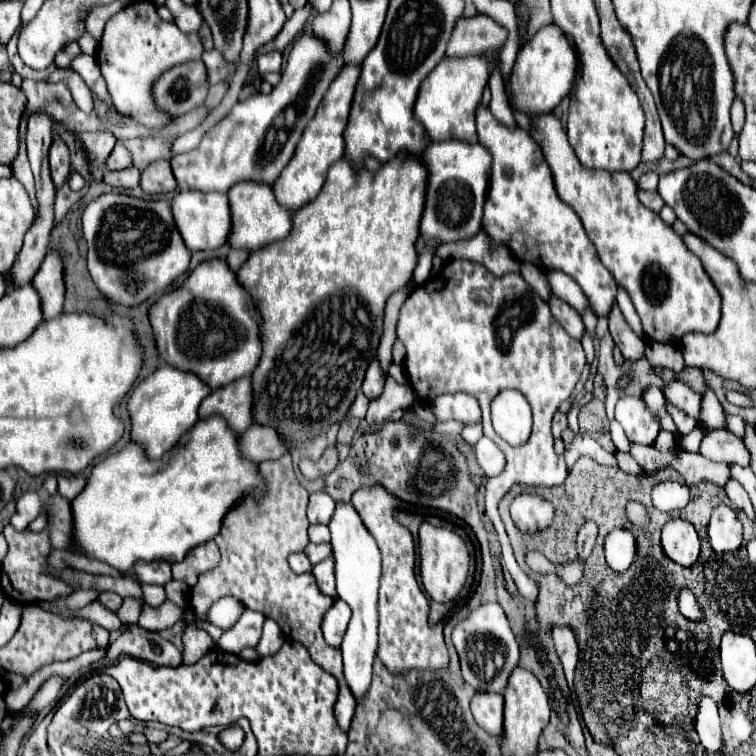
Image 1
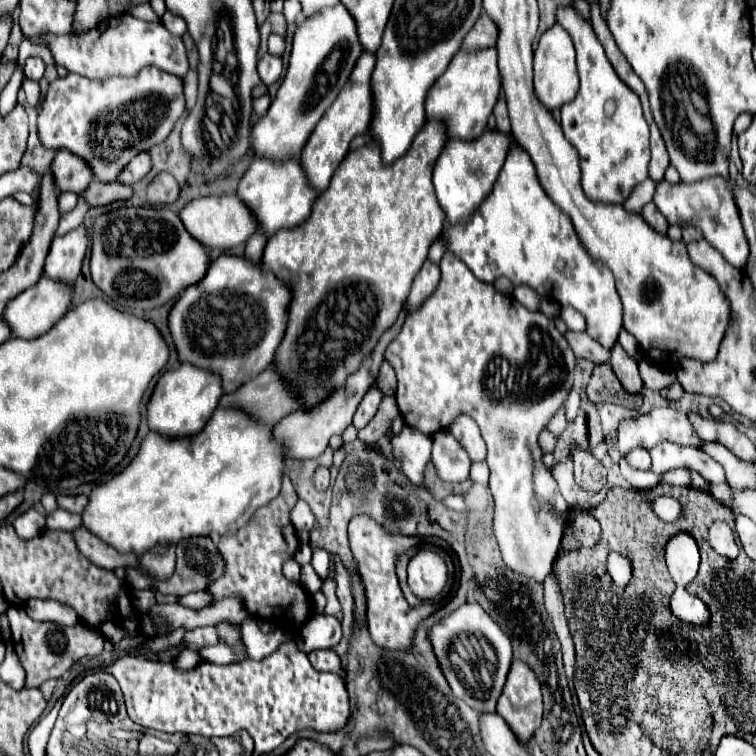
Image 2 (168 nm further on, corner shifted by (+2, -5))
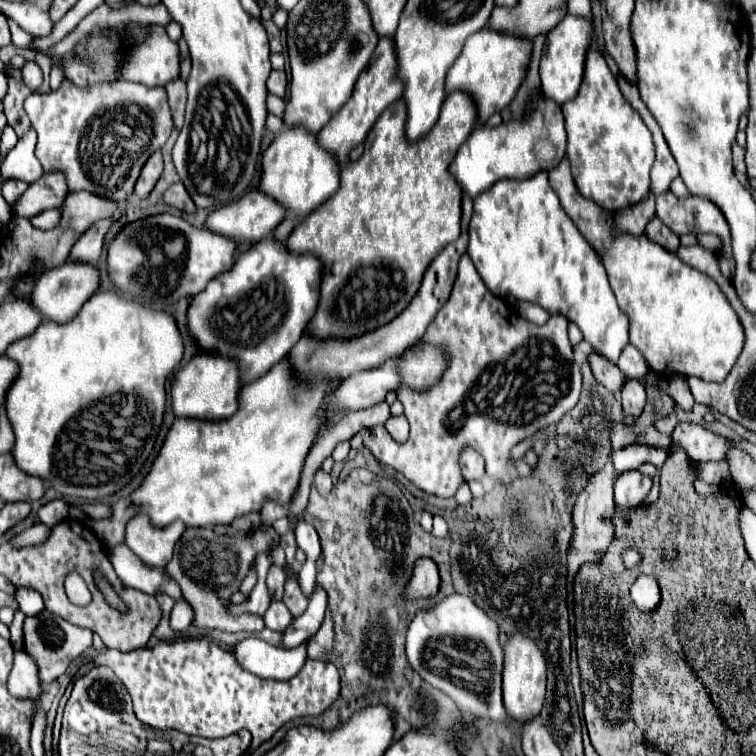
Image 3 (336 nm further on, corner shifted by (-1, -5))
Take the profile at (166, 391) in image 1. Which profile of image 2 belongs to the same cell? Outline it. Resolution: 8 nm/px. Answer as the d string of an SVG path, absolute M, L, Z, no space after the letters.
M182 362L178 368L168 370L160 376L154 394L148 402L148 424L150 430L158 430L162 434L172 436L190 436L202 432L206 422L222 398L222 380L214 372L206 372L202 368L192 366L190 362Z

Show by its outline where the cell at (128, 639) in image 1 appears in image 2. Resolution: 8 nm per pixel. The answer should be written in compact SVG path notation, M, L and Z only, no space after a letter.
M184 650L184 652L180 652L176 656L176 662L178 662L180 670L188 670L188 668L192 668L192 666L196 666L200 662L200 656L194 650Z

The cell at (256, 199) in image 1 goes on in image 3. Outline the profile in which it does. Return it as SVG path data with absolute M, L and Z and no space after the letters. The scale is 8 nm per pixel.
M283 128L271 146L261 156L261 178L259 190L279 202L287 212L293 212L299 218L309 216L325 200L329 200L337 190L339 164L327 154L315 140L313 134L301 128Z

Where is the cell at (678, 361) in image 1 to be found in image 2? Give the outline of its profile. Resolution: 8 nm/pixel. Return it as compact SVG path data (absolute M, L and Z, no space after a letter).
M644 358L640 364L640 376L646 388L660 392L662 388L668 388L672 382L676 382L676 372L674 370L664 370L660 366L656 366L650 358Z

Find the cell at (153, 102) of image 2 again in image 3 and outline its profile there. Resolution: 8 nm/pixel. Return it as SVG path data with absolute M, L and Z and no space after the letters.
M63 80L53 92L33 92L25 100L25 112L39 138L35 156L41 160L45 172L65 172L69 192L89 190L117 202L125 202L133 194L143 164L155 150L163 148L173 130L165 88L149 88L125 80L87 88Z

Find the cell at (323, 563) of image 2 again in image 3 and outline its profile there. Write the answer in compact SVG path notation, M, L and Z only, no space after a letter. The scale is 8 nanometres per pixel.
M323 586L317 588L317 592L311 596L309 606L305 610L303 616L295 618L283 632L281 638L281 646L283 648L295 648L301 642L309 640L311 636L315 636L315 632L319 630L321 622L323 622L323 614L327 608L327 592Z

